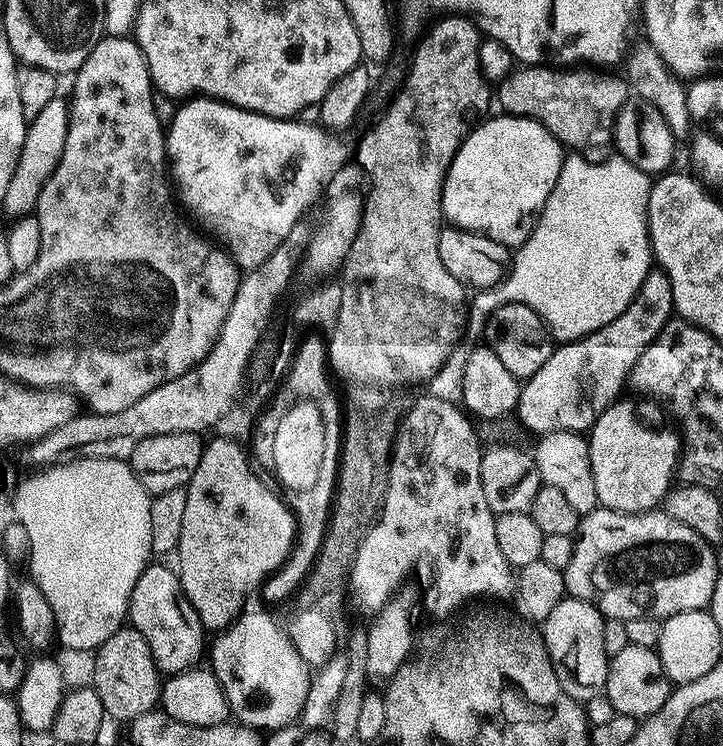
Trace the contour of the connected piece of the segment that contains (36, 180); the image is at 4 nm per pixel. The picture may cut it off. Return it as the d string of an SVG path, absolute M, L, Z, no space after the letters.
M58 94L35 118L27 121L22 148L18 154L14 172L10 174L6 192L2 197L4 212L8 218L19 218L35 213L38 198L42 194L50 174L54 174L54 170L62 158L68 129L68 105L69 101L65 97L63 100L63 95Z

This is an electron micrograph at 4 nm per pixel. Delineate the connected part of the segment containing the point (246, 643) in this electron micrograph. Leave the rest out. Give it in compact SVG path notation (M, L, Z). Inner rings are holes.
M245 610L211 641L210 667L228 699L231 715L257 730L287 729L301 719L310 690L310 669L284 632L264 612Z

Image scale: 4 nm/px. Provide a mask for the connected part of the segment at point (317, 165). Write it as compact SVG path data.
M192 98L181 104L184 105L172 116L172 125L169 123L166 128L166 156L170 161L170 176L174 181L179 203L185 209L188 207L209 228L207 231L217 241L226 245L226 251L236 261L237 268L251 270L262 266L262 262L266 262L266 258L270 258L270 254L274 254L274 250L278 250L278 246L293 235L292 231L295 230L296 223L303 218L304 211L315 200L317 203L323 197L328 184L334 178L334 174L349 163L348 148L343 144L343 139L339 135L335 135L333 140L324 140L324 136L320 136L320 132L312 132L312 122L302 122L300 118L264 116L260 112L235 108L233 104L223 104L221 100L209 100L207 98Z

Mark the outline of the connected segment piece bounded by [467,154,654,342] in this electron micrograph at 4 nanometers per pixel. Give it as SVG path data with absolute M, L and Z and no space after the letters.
M565 155L564 164L560 167L560 173L558 174L558 182L554 182L554 190L550 190L550 198L546 198L546 206L541 210L540 217L534 226L534 230L530 234L530 238L522 247L515 249L514 255L510 260L508 274L505 276L504 281L502 281L501 284L497 284L495 288L485 288L477 291L475 295L473 295L476 297L471 297L467 322L467 327L469 329L483 329L484 323L488 320L490 313L500 304L529 304L529 306L544 319L544 325L548 327L553 341L571 342L573 340L581 340L583 336L588 336L594 330L602 330L602 326L614 322L614 318L618 318L618 314L622 314L622 310L626 310L626 306L630 306L634 294L638 294L638 290L642 286L646 274L652 271L654 267L652 242L648 239L649 173L638 170L638 166L634 166L629 160L623 158L615 158L616 160L600 160L595 164L594 161L587 160L584 156L587 155Z

